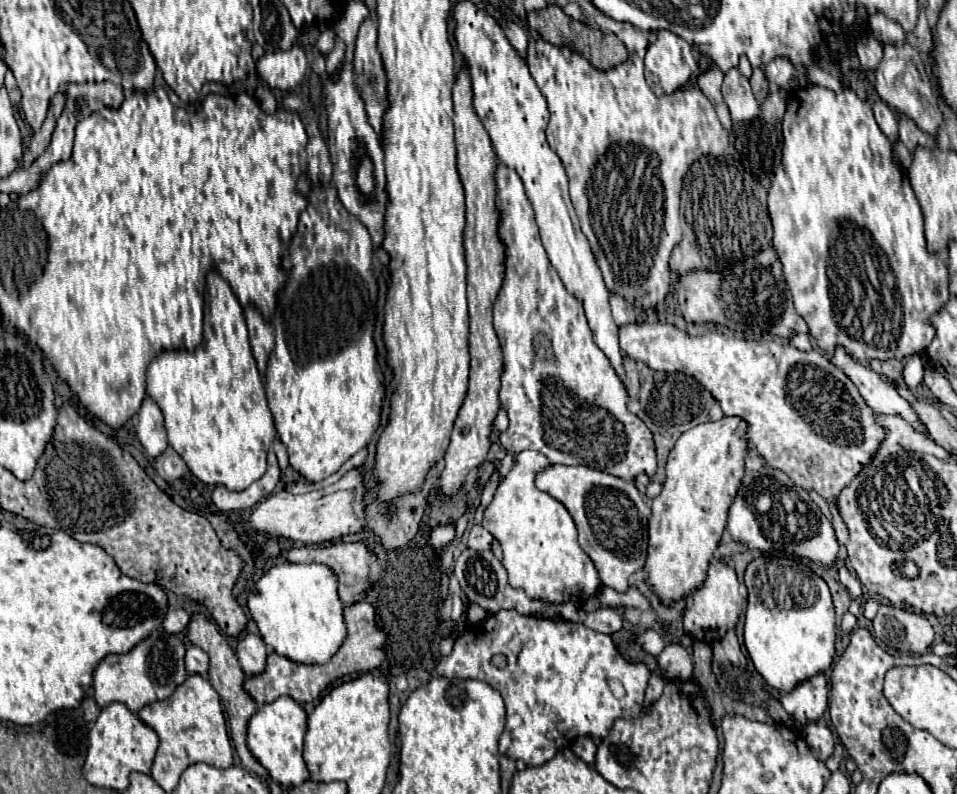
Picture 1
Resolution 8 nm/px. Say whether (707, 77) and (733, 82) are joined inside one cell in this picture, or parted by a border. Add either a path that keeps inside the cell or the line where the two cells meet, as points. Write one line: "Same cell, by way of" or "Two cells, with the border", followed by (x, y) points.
Two cells, with the border (724, 74), (722, 95), (724, 101), (726, 102), (726, 105), (729, 107), (729, 112), (733, 123)

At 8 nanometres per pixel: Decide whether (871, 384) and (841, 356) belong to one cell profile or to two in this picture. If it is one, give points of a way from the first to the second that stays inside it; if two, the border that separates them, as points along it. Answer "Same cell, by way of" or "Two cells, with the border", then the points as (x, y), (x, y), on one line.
Same cell, by way of (856, 370)

